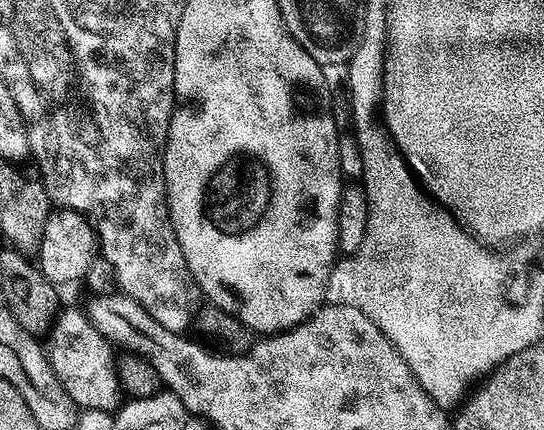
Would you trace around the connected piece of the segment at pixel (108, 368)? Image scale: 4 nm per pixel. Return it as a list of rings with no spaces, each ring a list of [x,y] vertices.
[[[66,308],[56,317],[46,340],[48,360],[54,374],[58,382],[62,382],[66,394],[70,394],[77,409],[115,413],[121,407],[122,393],[116,373],[113,345],[93,327],[81,309],[79,312],[76,308]]]

